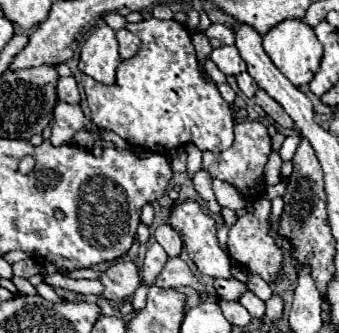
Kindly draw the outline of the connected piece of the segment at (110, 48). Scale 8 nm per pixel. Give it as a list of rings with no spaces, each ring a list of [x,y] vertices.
[[[108,25],[98,27],[84,43],[80,53],[80,71],[98,83],[112,85],[116,81],[116,69],[120,65],[118,41]]]

